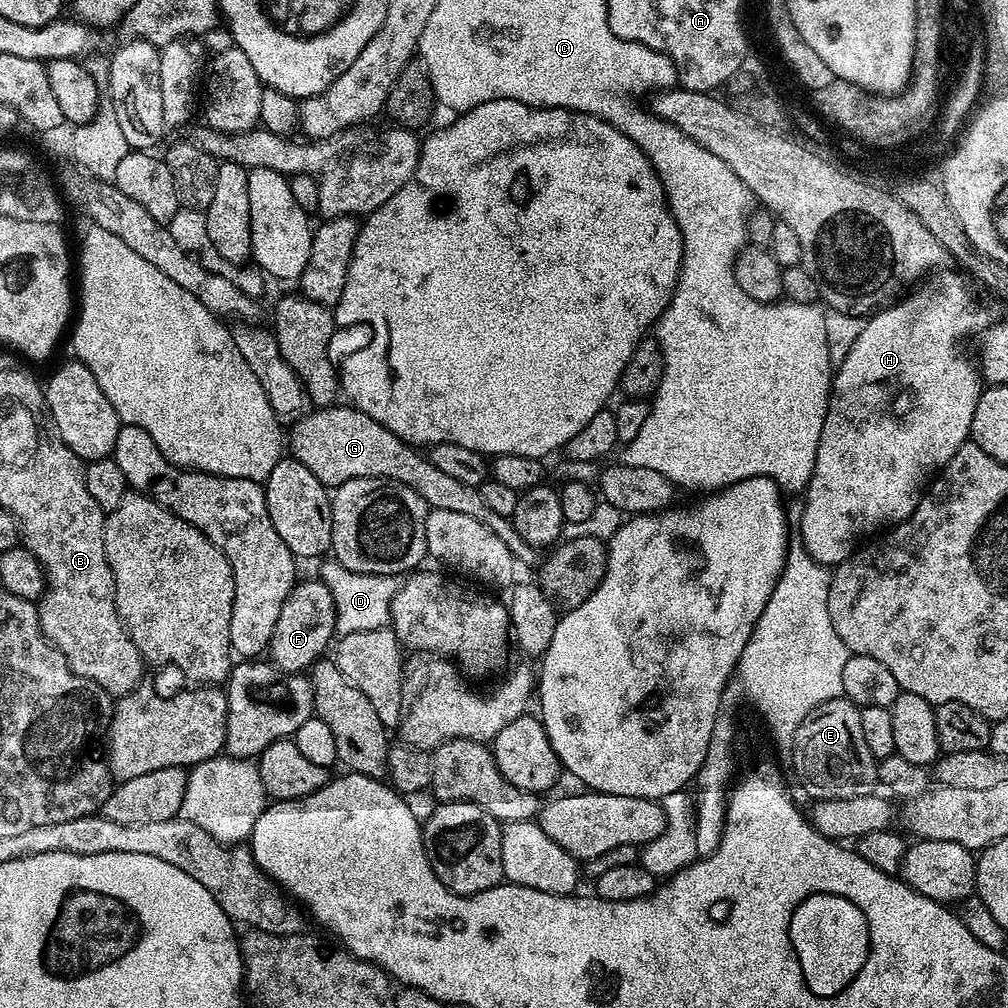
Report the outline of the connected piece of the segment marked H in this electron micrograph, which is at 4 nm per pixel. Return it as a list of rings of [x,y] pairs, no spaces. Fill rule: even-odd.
[[[948,271],[933,275],[920,286],[925,288],[917,287],[917,292],[905,304],[896,302],[869,315],[864,329],[853,338],[844,361],[841,364],[839,361],[835,369],[814,470],[802,496],[805,514],[798,529],[806,550],[820,564],[842,563],[856,551],[858,542],[907,520],[920,505],[925,485],[969,439],[974,406],[978,406],[982,391],[982,377],[977,365],[973,361],[971,364],[956,349],[956,343],[983,332],[993,323],[994,316],[988,313],[986,305],[972,297],[969,281],[959,271]]]

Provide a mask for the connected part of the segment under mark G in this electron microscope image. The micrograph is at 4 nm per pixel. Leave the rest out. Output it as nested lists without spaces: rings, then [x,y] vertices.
[[[340,407],[316,408],[303,416],[297,424],[291,425],[286,436],[286,448],[291,459],[302,462],[302,466],[306,466],[306,470],[310,470],[310,474],[314,474],[314,478],[318,478],[318,482],[322,482],[325,488],[334,490],[342,486],[342,482],[371,476],[378,476],[381,480],[397,480],[420,495],[428,503],[429,509],[454,510],[455,513],[470,515],[482,522],[482,525],[489,527],[506,542],[514,560],[521,565],[537,563],[538,549],[530,546],[530,542],[518,534],[509,517],[490,510],[479,488],[465,486],[451,474],[438,470],[431,458],[420,453],[423,451],[398,438],[386,430],[386,426],[374,422],[374,418],[362,414],[357,408]]]

